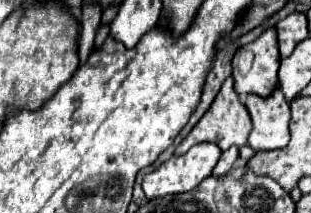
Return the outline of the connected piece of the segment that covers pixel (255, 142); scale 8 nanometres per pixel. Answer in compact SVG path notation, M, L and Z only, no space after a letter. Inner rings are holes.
M277 89L271 97L263 99L259 95L247 95L245 97L245 107L251 115L253 121L253 131L249 135L247 145L255 151L273 151L273 149L283 149L289 143L289 101L283 97L281 89Z

